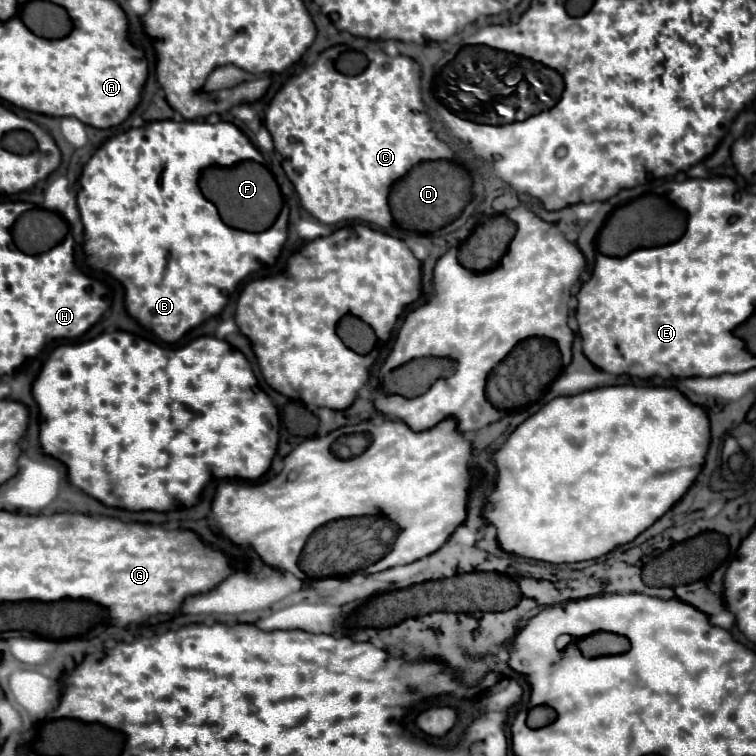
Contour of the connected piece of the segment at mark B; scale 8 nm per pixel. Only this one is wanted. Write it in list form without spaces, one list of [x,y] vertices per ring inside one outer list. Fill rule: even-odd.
[[[184,120],[180,123],[176,121],[150,121],[144,127],[138,129],[128,129],[124,133],[120,133],[118,137],[110,139],[106,145],[102,145],[90,159],[88,163],[82,167],[82,189],[76,195],[76,203],[78,203],[78,211],[80,211],[80,219],[84,225],[84,253],[86,253],[86,261],[90,267],[112,275],[122,287],[124,287],[124,305],[130,317],[134,317],[144,329],[152,331],[154,335],[158,335],[164,343],[175,343],[192,327],[200,325],[202,321],[206,321],[212,315],[218,315],[228,296],[233,293],[240,281],[250,275],[252,271],[258,271],[262,265],[270,265],[276,261],[286,237],[282,237],[282,221],[278,221],[278,225],[274,225],[274,229],[266,229],[266,233],[238,233],[238,229],[226,229],[226,225],[222,225],[222,221],[218,221],[218,211],[214,209],[214,205],[210,205],[210,201],[204,199],[204,196],[199,188],[198,180],[200,171],[211,166],[232,166],[243,160],[264,161],[264,157],[260,155],[260,151],[250,143],[248,137],[244,137],[244,133],[226,121],[210,124],[207,122],[196,122]],[[174,265],[178,265],[178,269],[186,269],[186,283],[178,283],[174,279]]]

